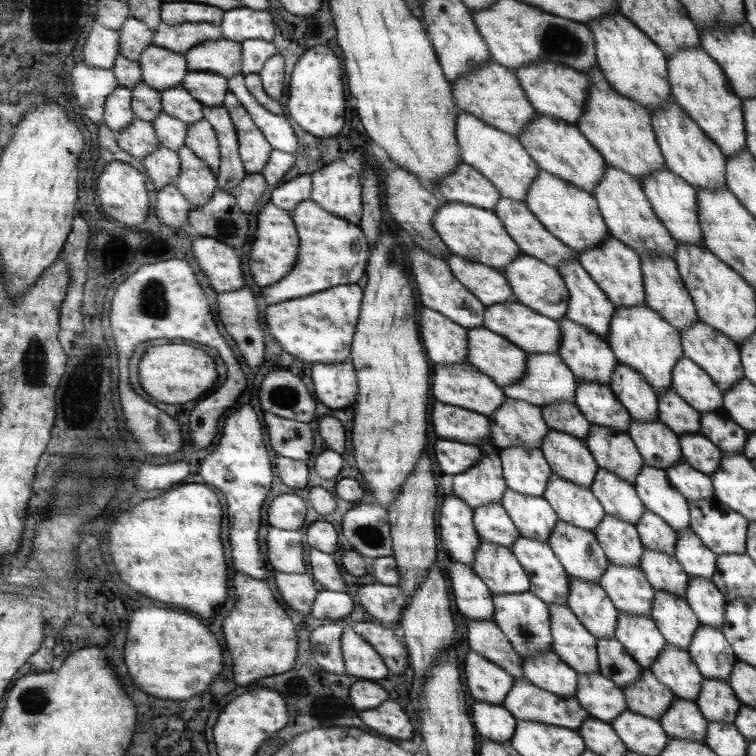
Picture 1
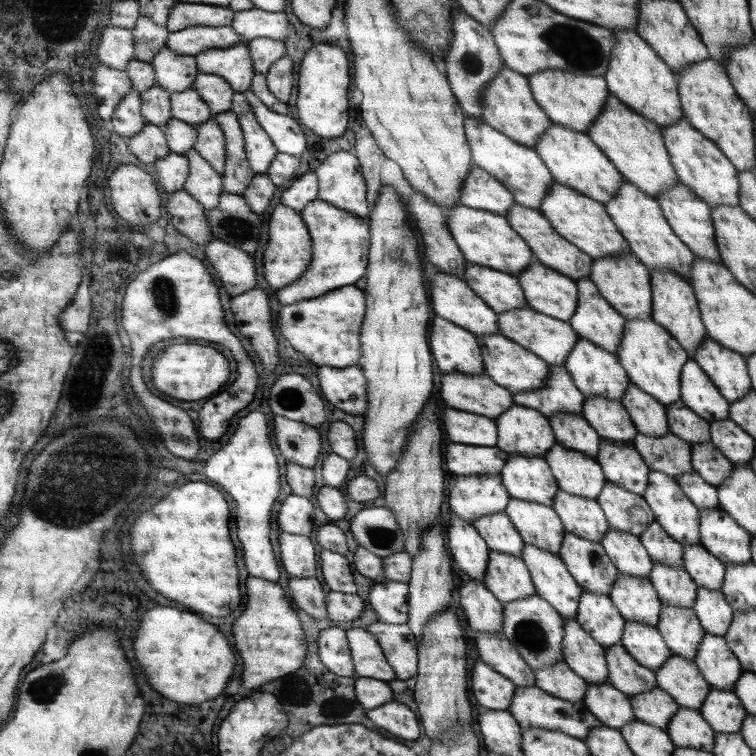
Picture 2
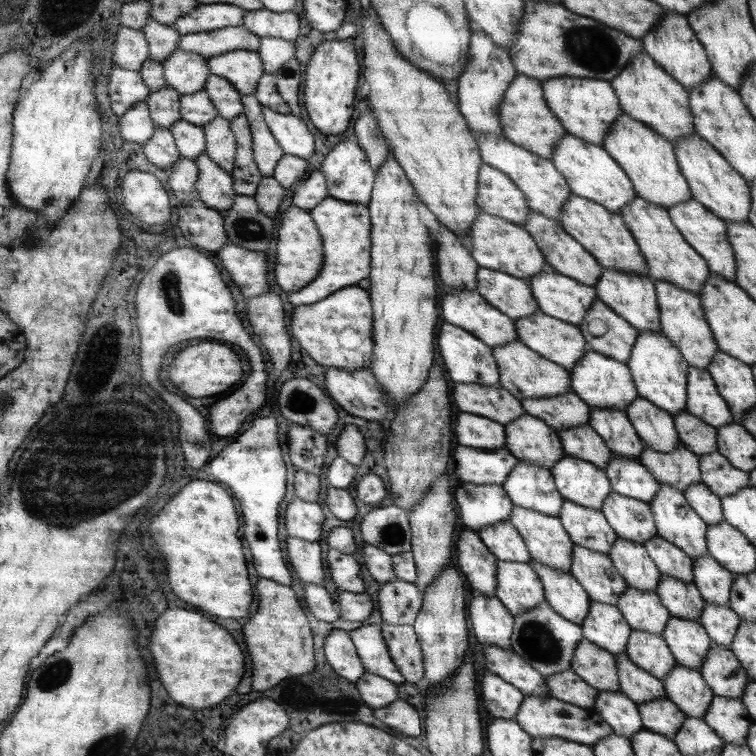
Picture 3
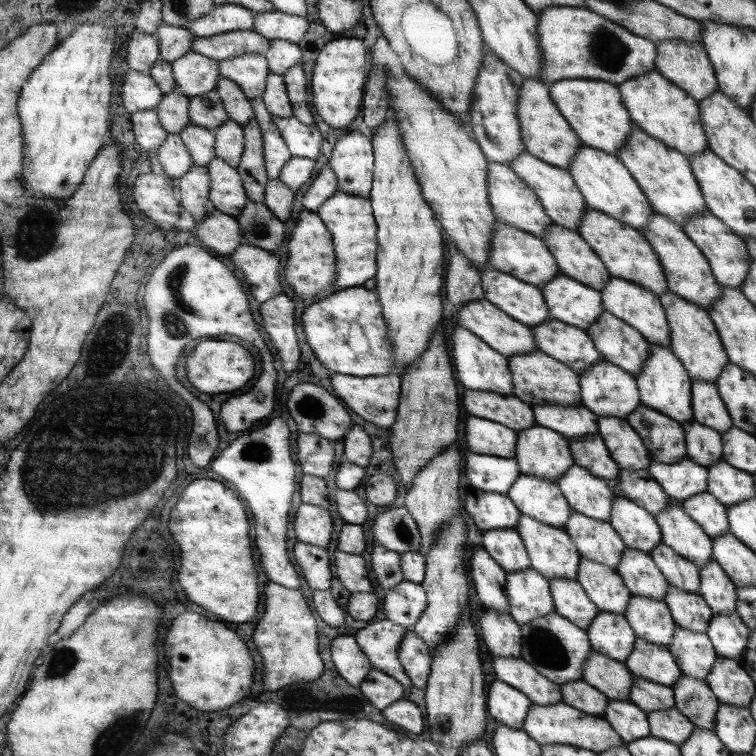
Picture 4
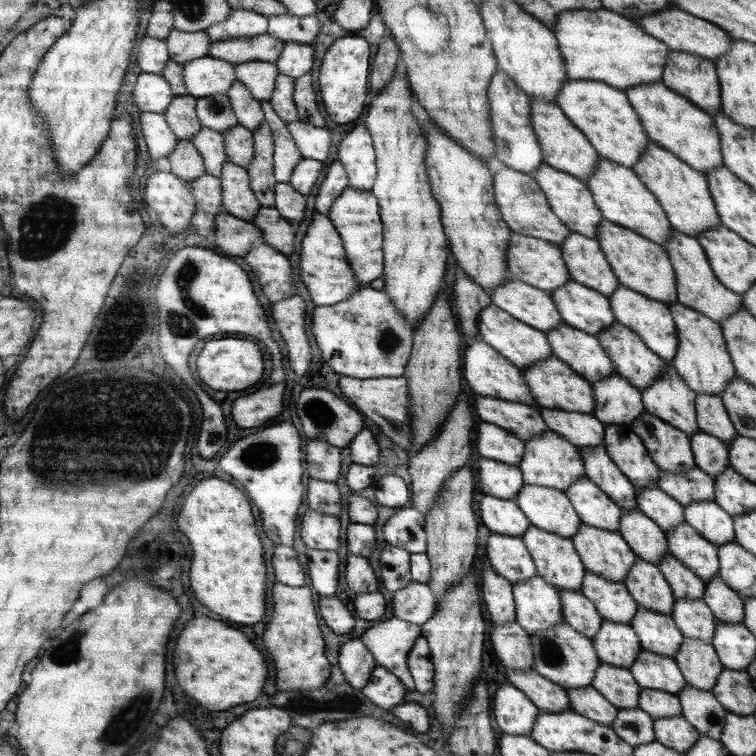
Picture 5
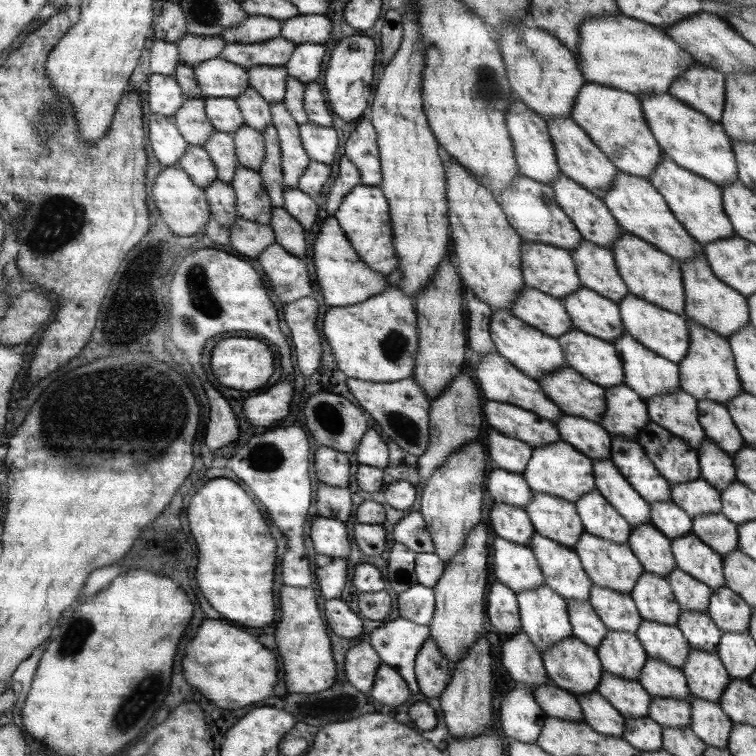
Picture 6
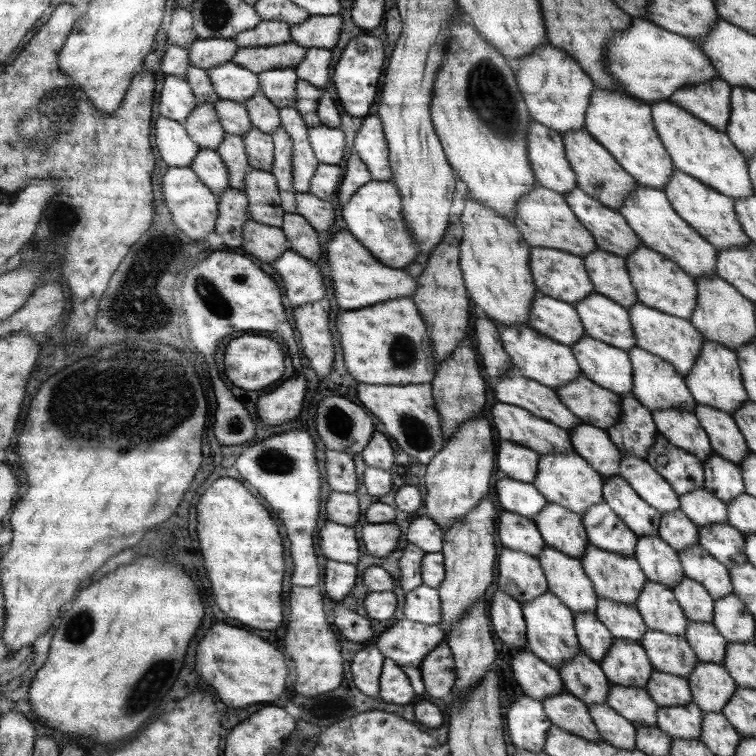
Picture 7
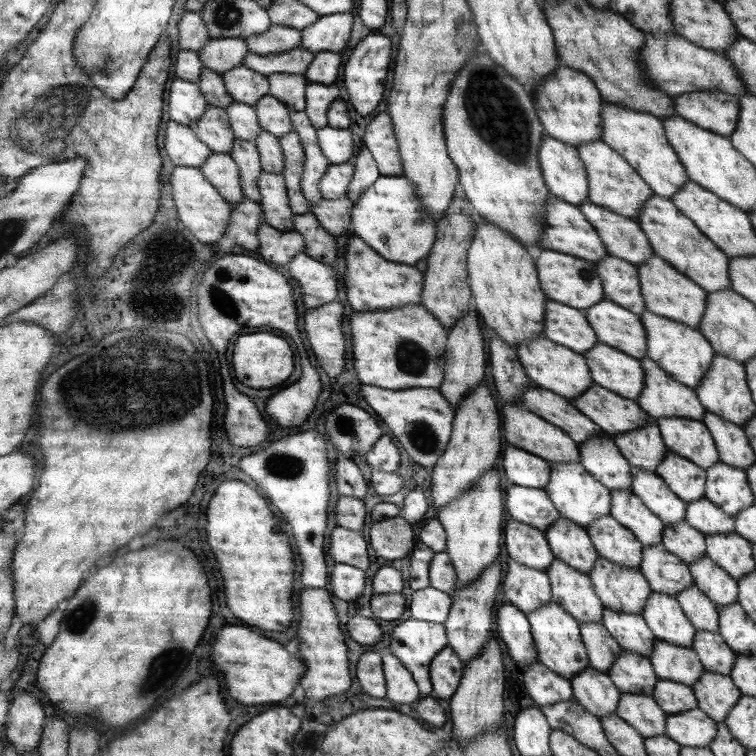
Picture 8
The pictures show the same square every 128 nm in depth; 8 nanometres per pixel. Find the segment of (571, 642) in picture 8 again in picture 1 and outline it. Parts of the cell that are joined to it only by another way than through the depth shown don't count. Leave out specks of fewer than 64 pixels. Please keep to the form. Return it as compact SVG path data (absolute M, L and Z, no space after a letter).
M483 538L480 541L480 548L476 552L474 565L471 567L487 583L494 596L498 594L520 594L528 592L531 588L530 575L523 569L523 564L516 558L515 553L508 547L485 541Z

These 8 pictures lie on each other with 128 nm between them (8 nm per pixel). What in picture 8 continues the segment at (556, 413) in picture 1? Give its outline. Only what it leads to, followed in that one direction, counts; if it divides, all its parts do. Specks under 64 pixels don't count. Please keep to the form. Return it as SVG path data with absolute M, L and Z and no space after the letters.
M616 489L612 494L612 518L623 523L628 530L640 539L643 547L663 543L663 519L642 501L631 489Z

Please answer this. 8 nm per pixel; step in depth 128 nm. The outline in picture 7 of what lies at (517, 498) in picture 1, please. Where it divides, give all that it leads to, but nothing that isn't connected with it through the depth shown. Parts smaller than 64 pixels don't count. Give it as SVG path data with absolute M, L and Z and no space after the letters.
M547 544L538 559L546 572L551 594L562 599L575 613L596 612L598 592L583 569L582 560L572 558Z

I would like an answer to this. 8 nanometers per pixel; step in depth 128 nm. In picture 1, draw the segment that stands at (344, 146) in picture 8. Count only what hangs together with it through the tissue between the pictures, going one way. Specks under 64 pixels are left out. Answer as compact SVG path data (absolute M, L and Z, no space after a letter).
M242 73L228 79L228 86L232 94L235 94L236 98L247 109L248 114L251 114L255 126L263 132L271 146L277 151L294 155L296 148L298 148L298 140L296 140L297 136L294 136L290 124L286 122L286 118L272 114L272 111L269 111L253 94L250 94L245 82L245 76Z

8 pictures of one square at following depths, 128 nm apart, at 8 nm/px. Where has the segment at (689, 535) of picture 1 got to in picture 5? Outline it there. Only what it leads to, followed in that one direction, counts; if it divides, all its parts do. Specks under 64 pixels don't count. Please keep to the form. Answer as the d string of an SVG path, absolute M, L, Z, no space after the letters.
M716 575L707 583L703 602L714 612L715 618L722 623L743 623L746 607L744 598Z

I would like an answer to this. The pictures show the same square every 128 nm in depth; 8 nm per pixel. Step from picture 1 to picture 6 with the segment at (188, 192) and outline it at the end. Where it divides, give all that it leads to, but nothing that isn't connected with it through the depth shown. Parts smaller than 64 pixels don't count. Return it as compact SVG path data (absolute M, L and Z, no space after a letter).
M238 164L230 185L236 194L236 210L240 217L261 225L270 224L275 206L264 188L259 171Z

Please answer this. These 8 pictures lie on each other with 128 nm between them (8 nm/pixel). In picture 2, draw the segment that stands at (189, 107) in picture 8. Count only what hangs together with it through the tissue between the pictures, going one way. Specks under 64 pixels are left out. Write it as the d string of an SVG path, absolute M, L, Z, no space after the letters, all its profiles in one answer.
M102 64L94 69L92 94L100 100L96 112L107 123L110 122L112 113L116 112L122 98L128 96L132 90L132 80L128 78L127 71Z

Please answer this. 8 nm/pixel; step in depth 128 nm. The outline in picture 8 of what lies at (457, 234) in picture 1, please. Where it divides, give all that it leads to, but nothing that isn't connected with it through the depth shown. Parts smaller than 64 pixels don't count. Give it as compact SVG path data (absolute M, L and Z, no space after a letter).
M540 249L536 266L539 266L544 294L554 302L564 303L566 306L576 307L577 310L584 312L606 298L603 280L596 270L596 264L587 259L576 258L575 255L564 254L561 251Z

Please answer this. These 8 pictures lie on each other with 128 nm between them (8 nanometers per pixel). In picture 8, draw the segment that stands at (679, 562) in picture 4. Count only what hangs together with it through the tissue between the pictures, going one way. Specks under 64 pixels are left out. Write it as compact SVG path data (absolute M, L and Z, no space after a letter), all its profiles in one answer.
M690 585L677 597L679 605L695 625L697 631L716 631L719 629L719 607L696 585Z

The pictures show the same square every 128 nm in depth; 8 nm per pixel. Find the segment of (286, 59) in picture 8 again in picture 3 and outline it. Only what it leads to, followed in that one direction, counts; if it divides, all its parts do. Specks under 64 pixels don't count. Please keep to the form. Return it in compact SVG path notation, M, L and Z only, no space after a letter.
M228 26L208 32L196 32L180 37L179 49L184 52L196 52L205 59L224 55L230 51L257 51L260 37L244 26Z

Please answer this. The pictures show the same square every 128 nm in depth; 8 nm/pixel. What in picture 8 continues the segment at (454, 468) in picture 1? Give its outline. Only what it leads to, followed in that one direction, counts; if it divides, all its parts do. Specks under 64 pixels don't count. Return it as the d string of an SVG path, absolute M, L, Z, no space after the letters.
M525 486L508 488L507 509L512 519L544 532L561 516L545 489Z

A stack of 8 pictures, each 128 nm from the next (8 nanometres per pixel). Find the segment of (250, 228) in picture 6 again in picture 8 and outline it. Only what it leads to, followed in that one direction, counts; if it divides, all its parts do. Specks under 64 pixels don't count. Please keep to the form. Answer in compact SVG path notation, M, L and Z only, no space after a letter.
M262 223L258 227L258 240L260 249L256 250L264 260L276 262L276 265L284 266L288 264L298 253L304 252L306 244L304 238L294 230L290 232L280 232Z

